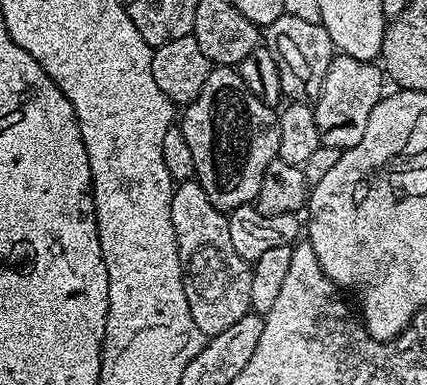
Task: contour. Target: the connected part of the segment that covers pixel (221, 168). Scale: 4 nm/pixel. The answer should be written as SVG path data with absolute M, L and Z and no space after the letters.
M213 66L207 80L203 80L203 92L184 110L179 125L191 156L195 156L195 181L207 192L207 200L217 210L226 212L256 203L263 172L267 172L267 164L279 152L279 124L274 107L256 98L236 69Z

